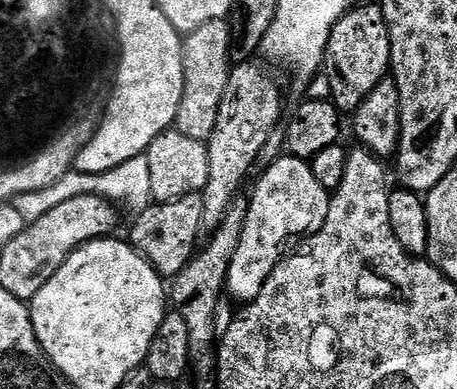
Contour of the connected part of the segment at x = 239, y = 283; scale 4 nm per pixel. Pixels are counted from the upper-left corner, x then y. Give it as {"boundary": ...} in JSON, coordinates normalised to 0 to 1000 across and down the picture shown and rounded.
{"boundary":[[[608,401],[565,458],[556,478],[556,501],[545,501],[534,566],[534,596],[525,607],[525,630],[516,635],[516,658],[499,689],[490,738],[497,758],[521,774],[521,781],[545,781],[569,761],[569,740],[595,710],[600,686],[617,671],[626,630],[641,612],[667,617],[696,602],[718,566],[724,491],[711,488],[683,452],[683,432],[667,406]]]}

